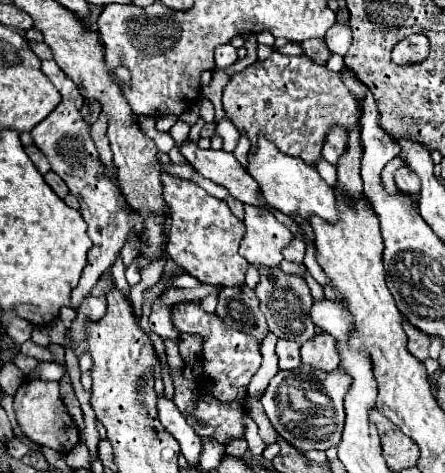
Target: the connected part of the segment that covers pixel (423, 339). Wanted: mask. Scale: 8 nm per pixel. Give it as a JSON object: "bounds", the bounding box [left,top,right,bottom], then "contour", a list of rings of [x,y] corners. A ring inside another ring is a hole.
{"bounds":[403,320,429,362],"contour":[[[403,320],[403,330],[409,338],[409,346],[407,346],[409,352],[423,362],[429,356],[429,352],[427,352],[429,350],[429,336],[421,334],[421,330],[417,330],[415,326],[409,326],[405,320]]]}

